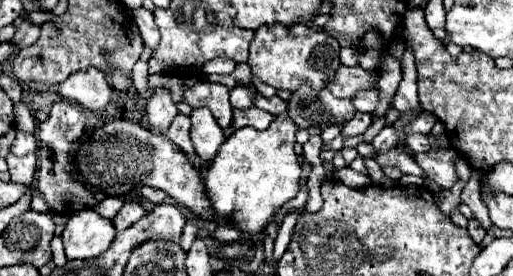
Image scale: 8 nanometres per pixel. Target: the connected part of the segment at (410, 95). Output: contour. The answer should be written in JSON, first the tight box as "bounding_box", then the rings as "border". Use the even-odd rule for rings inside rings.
{"bounding_box":[393,46,421,114],"border":[[[405,46],[403,56],[403,80],[399,84],[399,90],[393,98],[393,108],[399,112],[417,112],[421,114],[421,106],[417,100],[417,72],[415,72],[415,58],[411,54],[411,48]]]}

